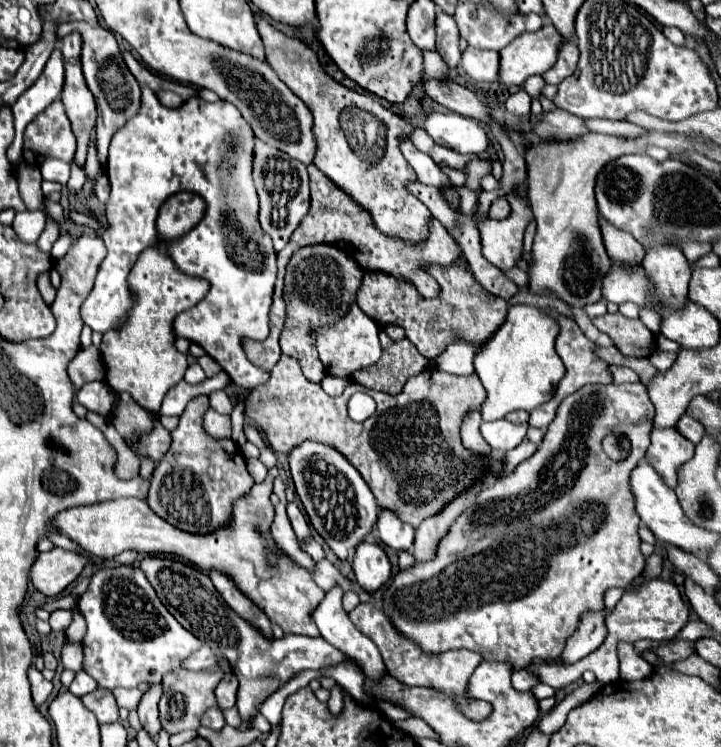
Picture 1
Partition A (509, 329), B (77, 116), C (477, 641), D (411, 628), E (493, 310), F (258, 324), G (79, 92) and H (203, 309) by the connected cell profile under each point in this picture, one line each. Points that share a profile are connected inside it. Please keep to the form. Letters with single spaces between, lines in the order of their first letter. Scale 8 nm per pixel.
A
B G
C D
E
F H

